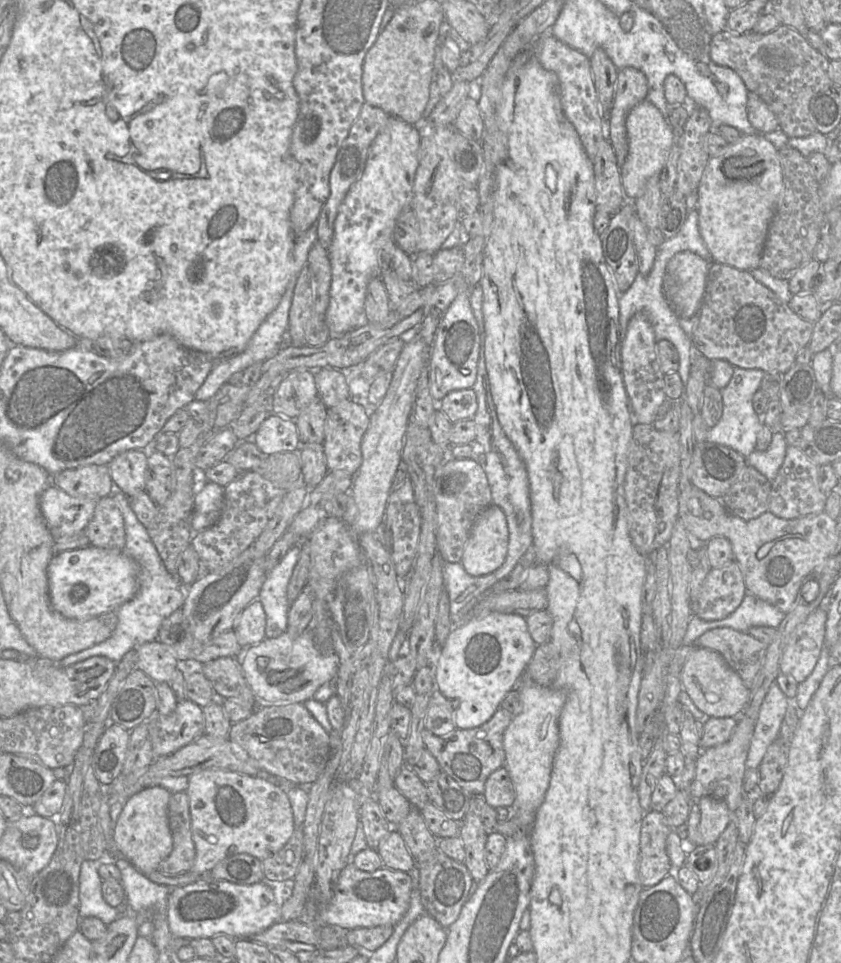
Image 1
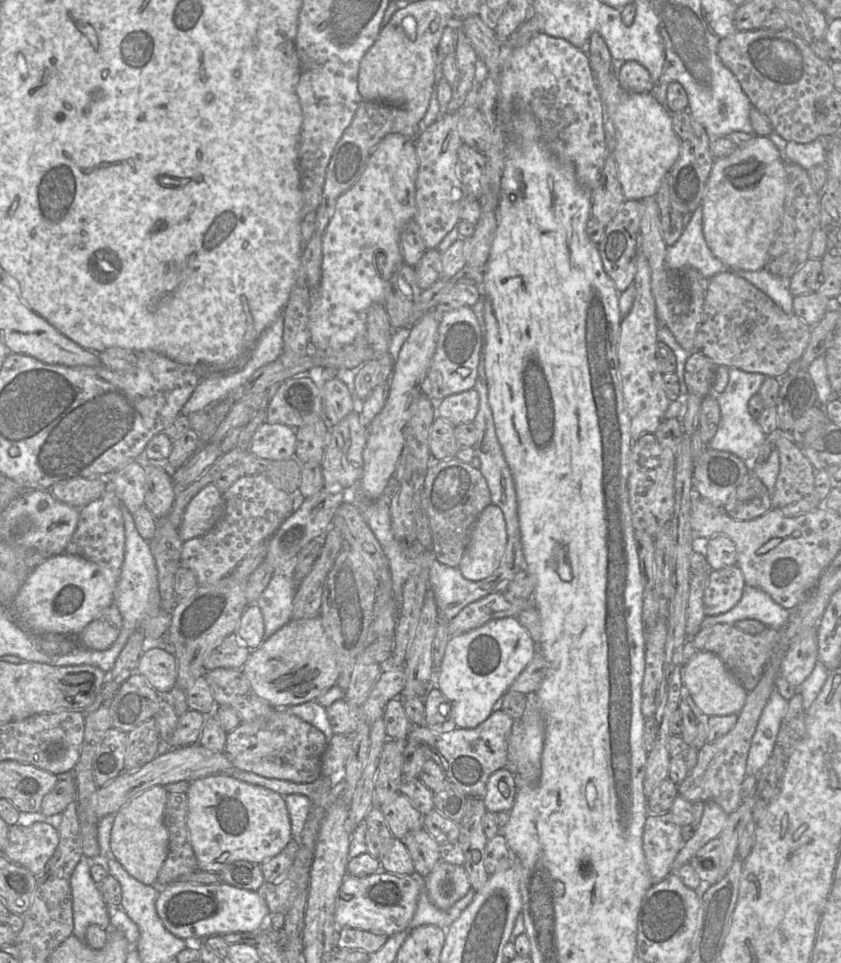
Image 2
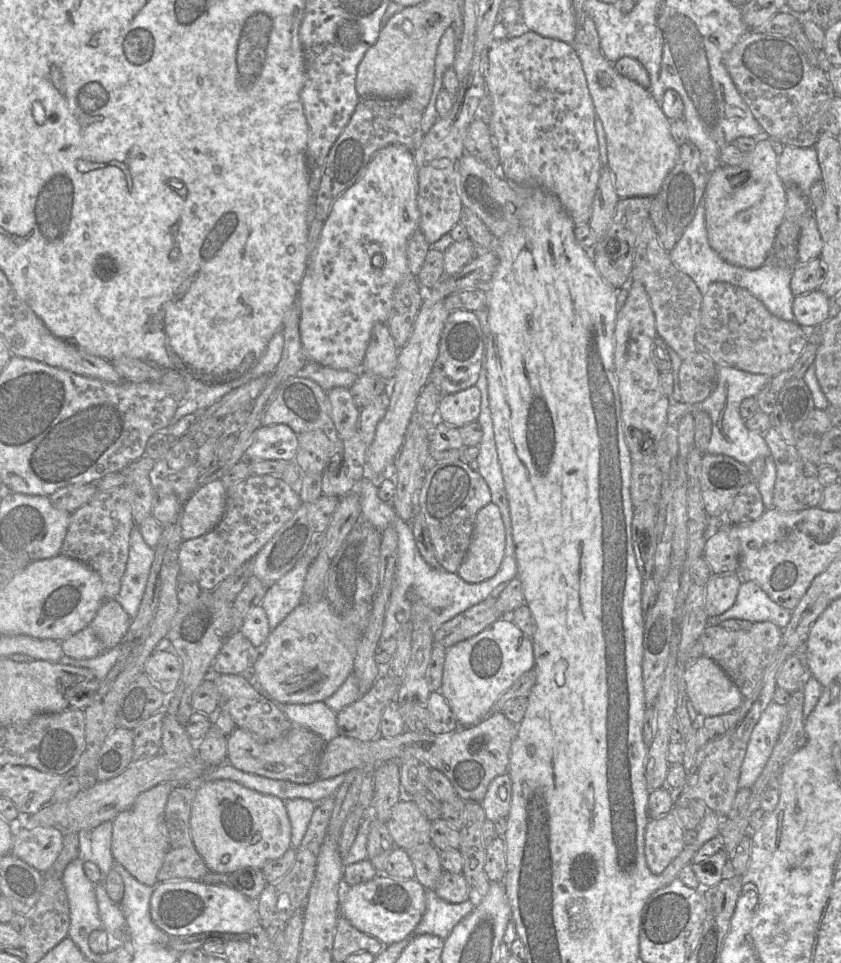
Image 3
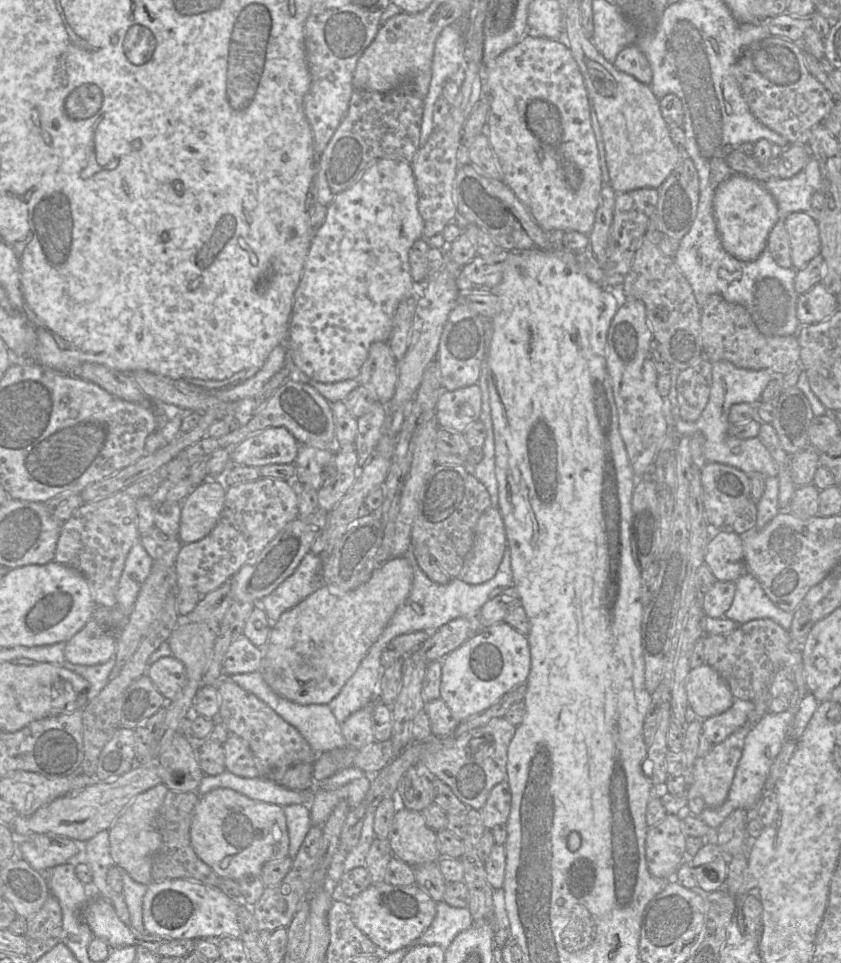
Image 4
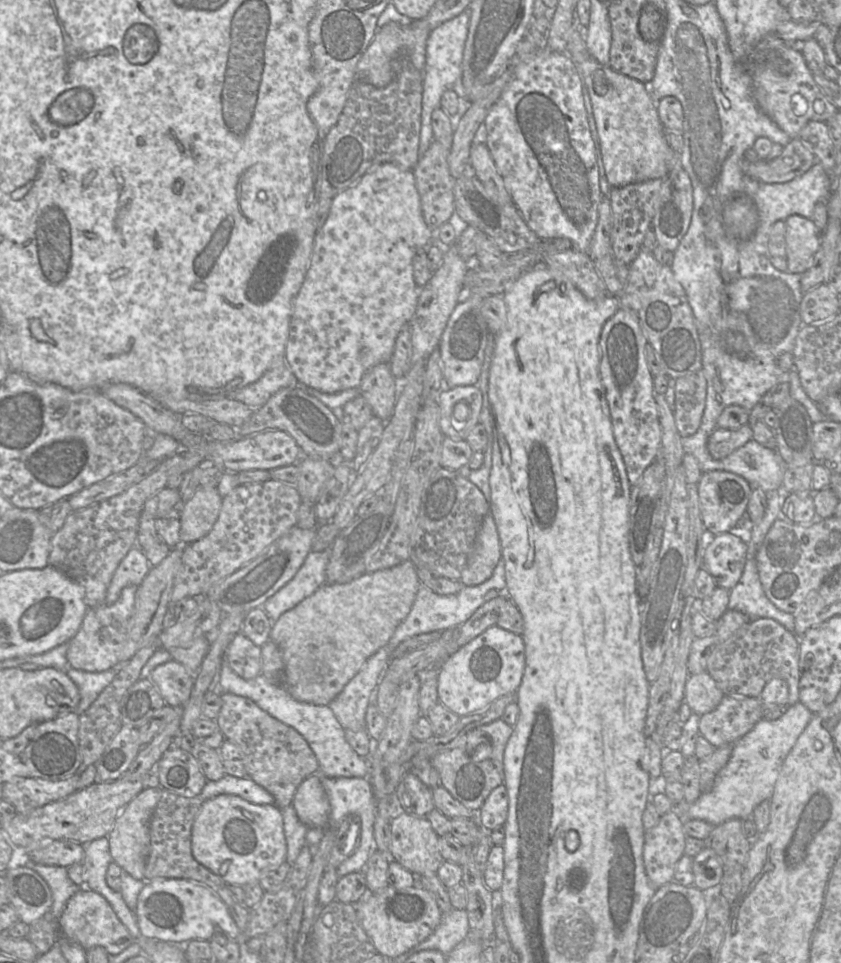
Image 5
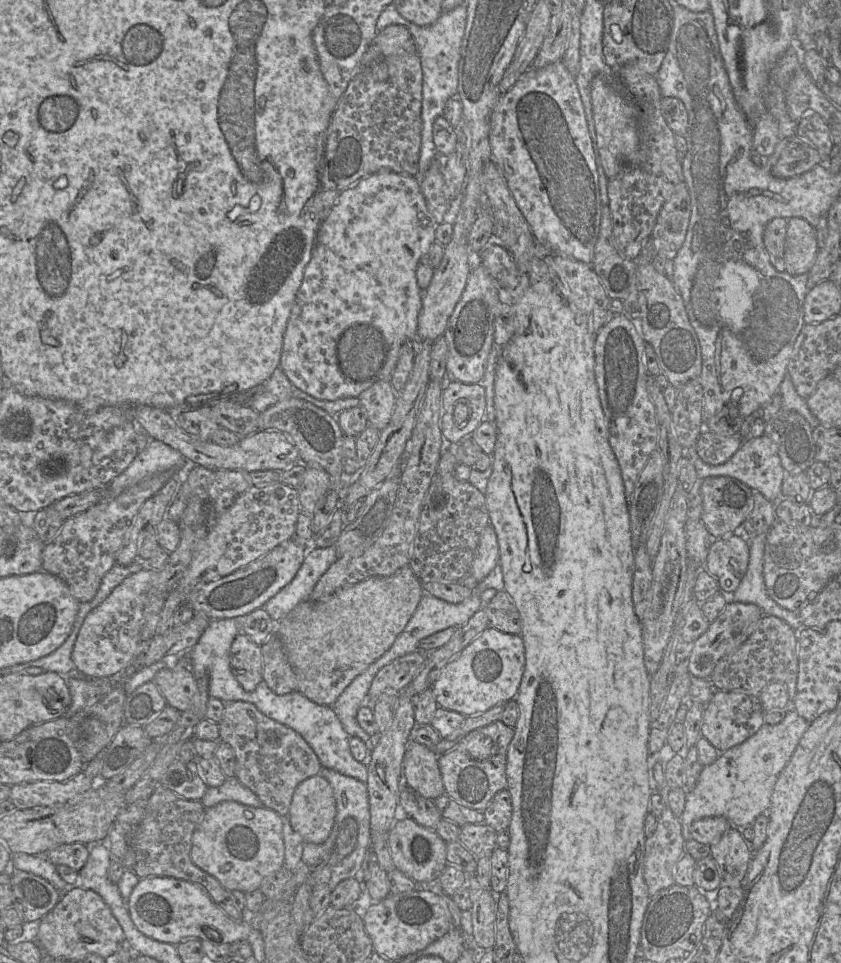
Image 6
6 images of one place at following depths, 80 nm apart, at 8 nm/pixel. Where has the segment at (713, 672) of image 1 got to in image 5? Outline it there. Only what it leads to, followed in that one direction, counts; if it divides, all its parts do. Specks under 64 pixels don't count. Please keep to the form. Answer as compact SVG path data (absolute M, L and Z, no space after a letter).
M707 671L690 674L687 678L684 689L684 701L698 715L714 710L724 695Z

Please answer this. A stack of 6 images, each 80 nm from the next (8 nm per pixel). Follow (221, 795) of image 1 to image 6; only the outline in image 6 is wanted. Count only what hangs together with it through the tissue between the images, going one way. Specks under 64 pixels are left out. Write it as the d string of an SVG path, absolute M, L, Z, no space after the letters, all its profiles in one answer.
M223 801L205 810L192 838L191 859L232 892L259 889L262 880L284 866L282 817L266 807Z

